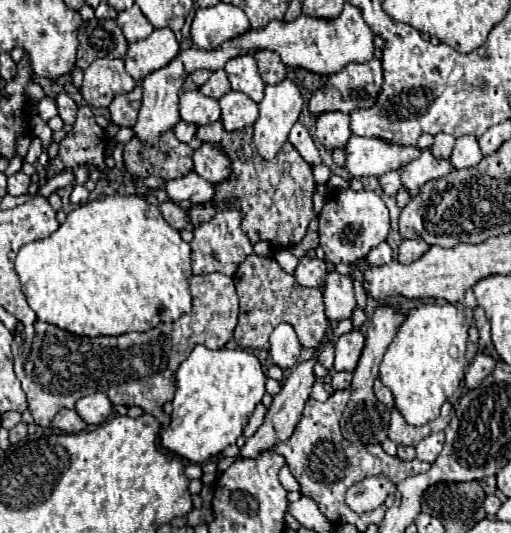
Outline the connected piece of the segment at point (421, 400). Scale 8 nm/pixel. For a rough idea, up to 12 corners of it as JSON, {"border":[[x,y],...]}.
{"border":[[454,304],[406,312],[380,380],[410,426],[456,392],[468,322]]}

